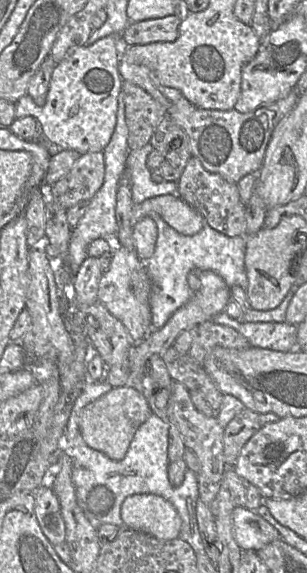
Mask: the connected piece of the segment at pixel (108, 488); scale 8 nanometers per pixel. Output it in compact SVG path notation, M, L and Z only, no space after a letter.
M86 373L83 389L74 402L65 427L63 451L72 462L72 482L79 507L96 530L103 524L113 524L122 529L125 527L120 510L123 501L127 497L136 494L160 496L174 506L181 519L179 538L192 547L195 555L206 554L196 519L196 502L199 499L197 474L187 469L184 480L178 487L173 487L168 480L170 425L166 421L152 413L137 429L122 460L111 460L85 443L78 424L80 412L88 403L106 394L112 388L105 379L92 381Z

